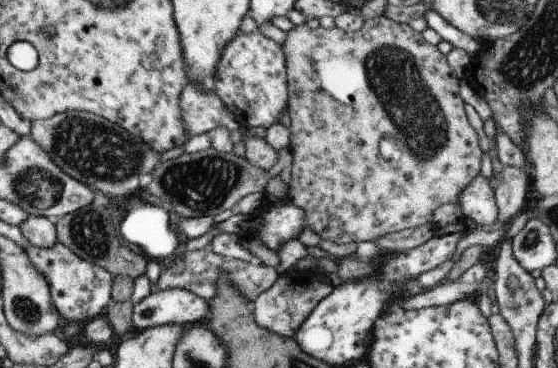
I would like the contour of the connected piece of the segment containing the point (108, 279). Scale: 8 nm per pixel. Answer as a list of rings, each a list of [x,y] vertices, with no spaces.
[[[58,240],[49,248],[42,248],[28,241],[26,253],[36,269],[47,276],[51,287],[52,303],[63,318],[63,322],[88,322],[106,314],[113,301],[115,276],[107,269],[86,262],[76,255],[65,243]]]

